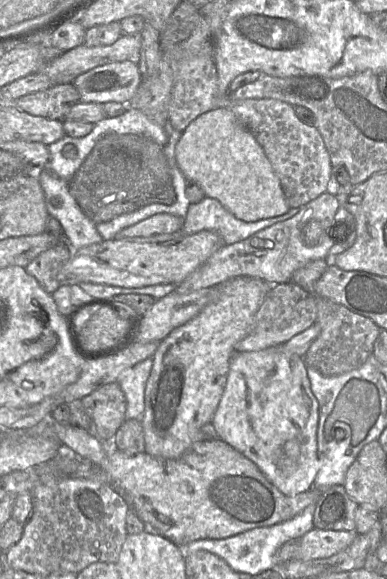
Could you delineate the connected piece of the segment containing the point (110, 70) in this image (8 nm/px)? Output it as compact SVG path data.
M122 61L86 71L76 77L72 84L79 92L81 103L129 104L141 80L139 65L134 61Z

